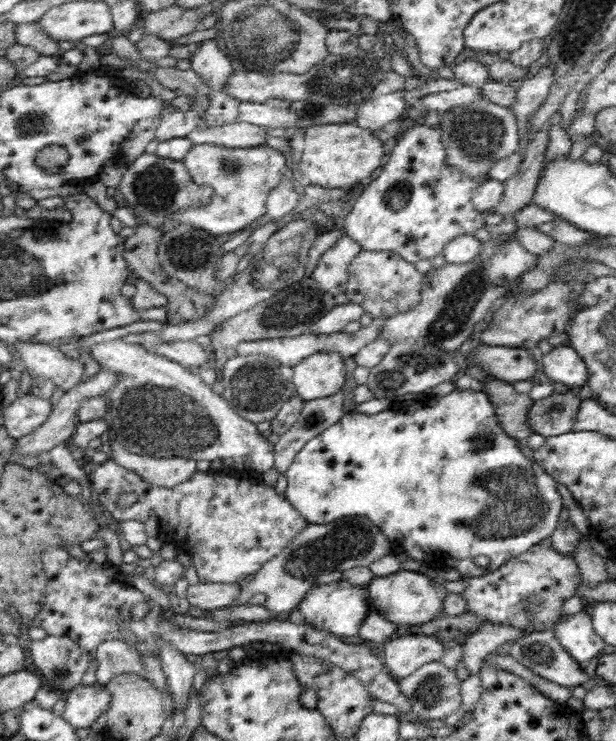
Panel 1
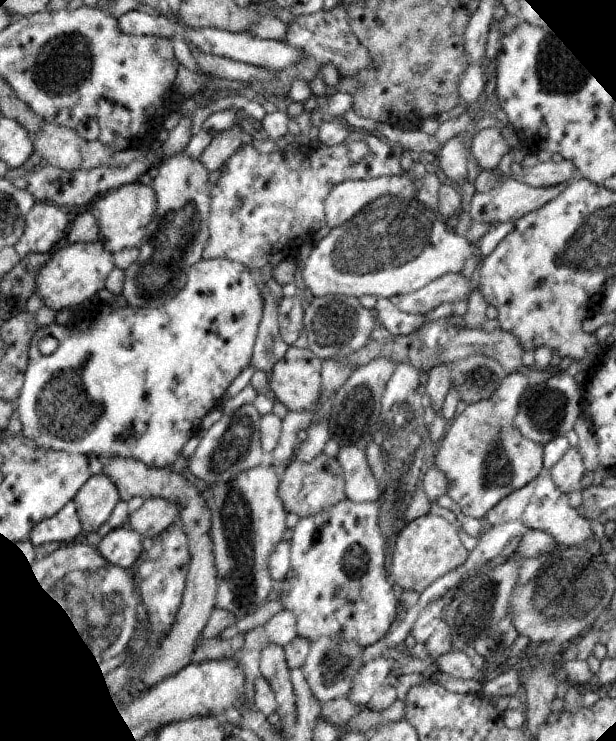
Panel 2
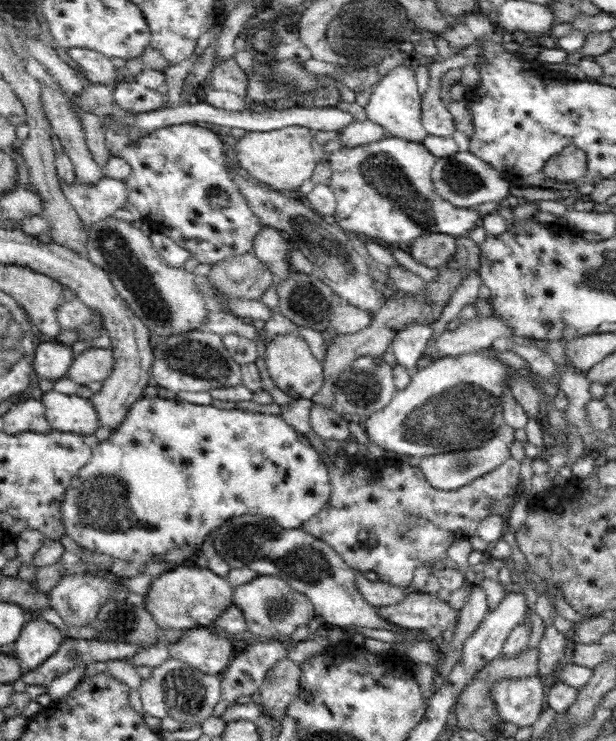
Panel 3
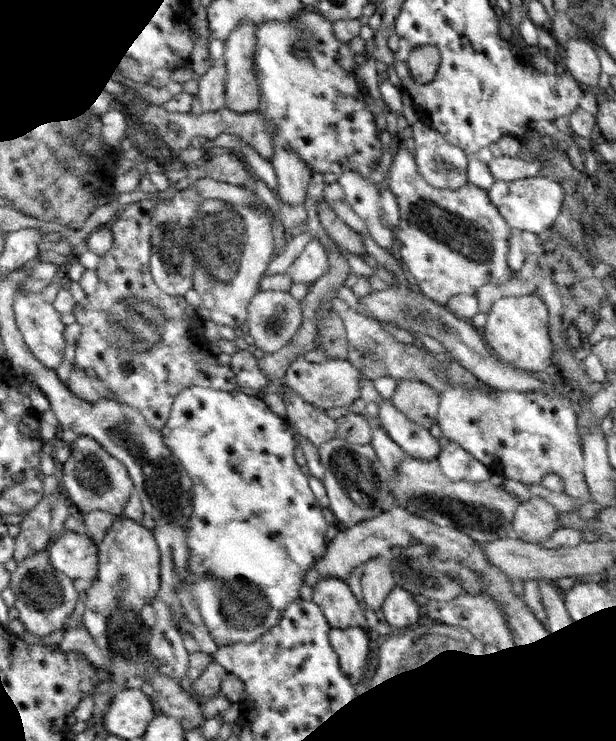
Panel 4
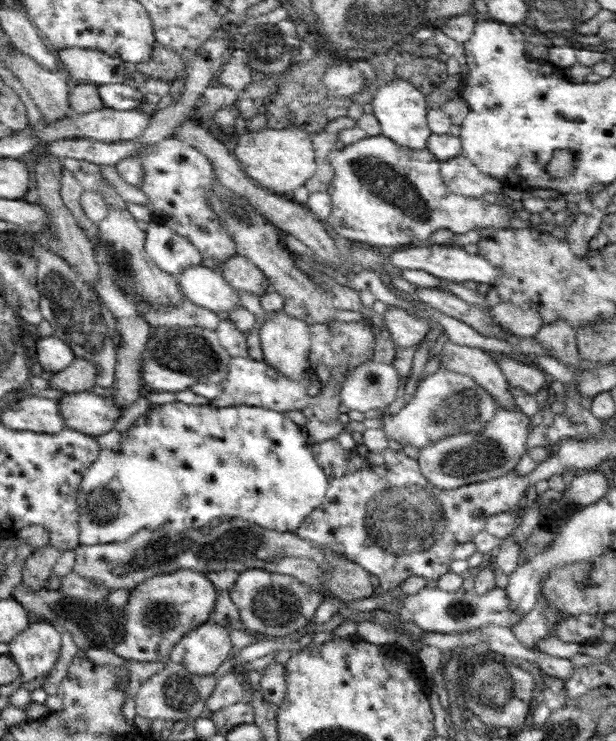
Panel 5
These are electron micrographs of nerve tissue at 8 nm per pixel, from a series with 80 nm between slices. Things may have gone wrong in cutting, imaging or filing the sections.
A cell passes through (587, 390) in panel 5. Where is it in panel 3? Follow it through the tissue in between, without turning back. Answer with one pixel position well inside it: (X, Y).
(613, 368)

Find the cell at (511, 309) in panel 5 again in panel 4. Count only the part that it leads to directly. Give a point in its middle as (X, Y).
(293, 175)

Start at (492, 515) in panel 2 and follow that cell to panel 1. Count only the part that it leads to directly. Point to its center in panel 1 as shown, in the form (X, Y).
(243, 135)

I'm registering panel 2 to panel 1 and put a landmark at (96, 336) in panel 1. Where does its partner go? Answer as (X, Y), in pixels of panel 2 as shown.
(487, 256)

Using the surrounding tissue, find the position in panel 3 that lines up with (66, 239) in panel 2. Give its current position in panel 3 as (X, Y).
(215, 629)

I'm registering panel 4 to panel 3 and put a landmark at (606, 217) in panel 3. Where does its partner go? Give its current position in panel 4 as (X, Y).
(360, 40)

